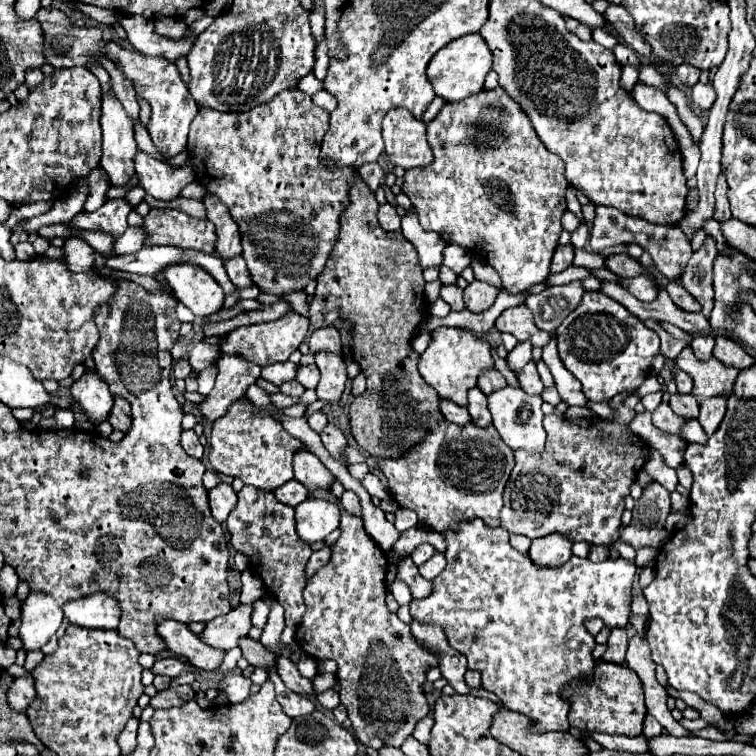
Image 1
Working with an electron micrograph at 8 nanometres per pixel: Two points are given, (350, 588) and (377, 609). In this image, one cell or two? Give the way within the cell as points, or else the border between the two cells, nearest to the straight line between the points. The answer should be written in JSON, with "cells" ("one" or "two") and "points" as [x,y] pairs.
{"cells":"one","points":[[352,598]]}

